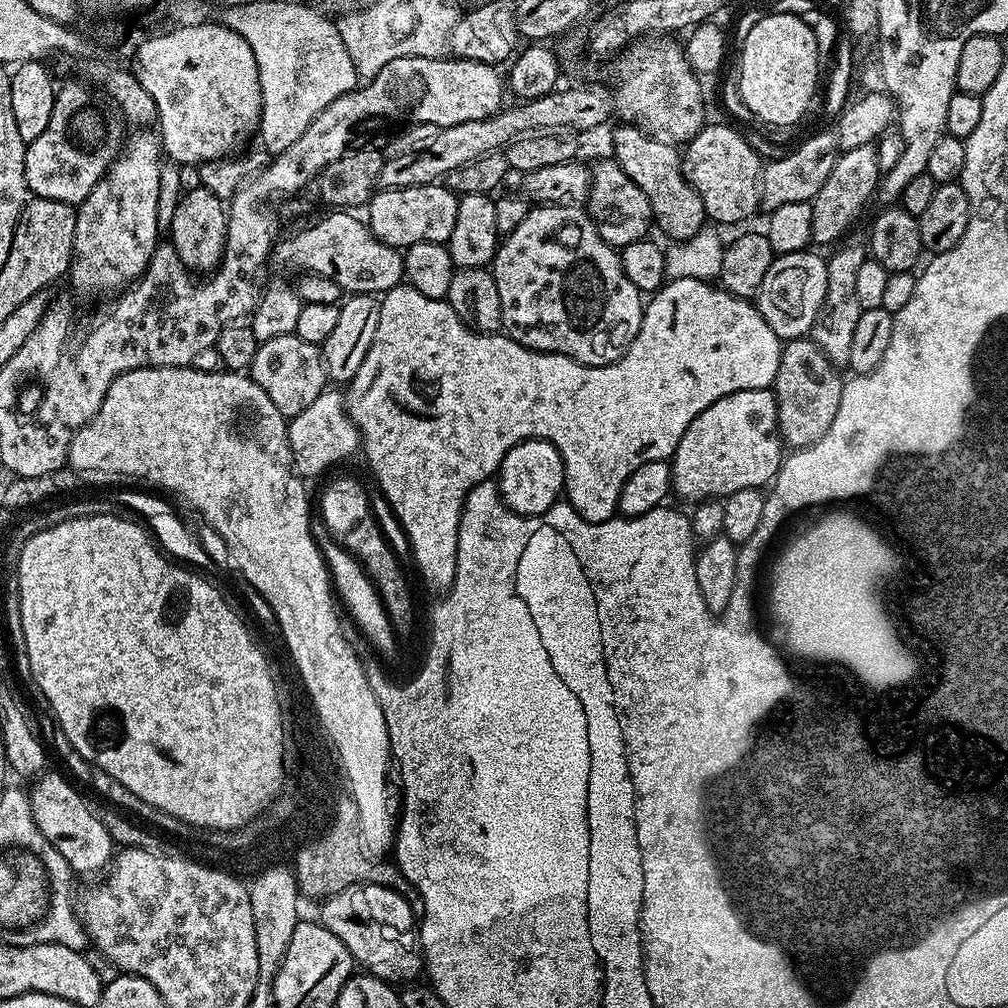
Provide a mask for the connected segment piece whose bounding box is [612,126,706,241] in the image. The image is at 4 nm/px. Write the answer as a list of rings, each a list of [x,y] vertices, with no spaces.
[[[620,126],[612,136],[612,148],[616,151],[616,163],[622,166],[622,170],[631,178],[634,186],[638,186],[642,194],[646,194],[655,227],[660,227],[668,235],[669,241],[692,240],[694,234],[698,234],[698,230],[706,227],[702,198],[698,198],[698,190],[694,190],[694,186],[690,186],[690,182],[686,182],[682,174],[682,156],[677,145],[650,136],[641,128]]]

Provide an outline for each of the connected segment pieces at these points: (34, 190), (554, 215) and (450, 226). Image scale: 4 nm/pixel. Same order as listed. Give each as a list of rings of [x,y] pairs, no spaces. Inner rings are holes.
[[[61,83],[54,110],[50,110],[50,122],[46,122],[46,130],[42,130],[42,134],[38,134],[38,138],[31,140],[24,149],[24,169],[29,193],[79,206],[88,197],[90,190],[94,190],[96,183],[105,176],[112,161],[120,155],[126,140],[124,128],[126,129],[126,121],[120,109],[114,106],[107,95],[100,94],[100,97],[96,97],[84,84]]]
[[[571,203],[529,207],[526,218],[522,218],[522,222],[518,222],[515,230],[507,233],[501,239],[496,250],[496,256],[492,259],[490,271],[494,282],[498,282],[498,299],[502,301],[503,335],[522,346],[533,348],[539,352],[553,352],[554,354],[569,356],[579,364],[589,364],[593,368],[594,366],[614,363],[628,349],[630,342],[638,334],[640,323],[644,317],[645,301],[642,299],[642,293],[634,286],[634,282],[630,282],[630,278],[626,276],[626,270],[622,270],[619,251],[606,243],[602,234],[598,234],[596,223],[592,221],[591,216],[583,207],[573,206]]]
[[[440,182],[405,188],[380,188],[368,201],[366,211],[368,229],[386,246],[407,250],[418,242],[447,245],[450,230],[454,230],[454,222],[458,218],[458,197]]]

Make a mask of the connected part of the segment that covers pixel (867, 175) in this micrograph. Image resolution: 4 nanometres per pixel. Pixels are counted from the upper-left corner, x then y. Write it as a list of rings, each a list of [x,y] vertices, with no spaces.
[[[875,143],[866,146],[854,146],[849,152],[841,151],[834,162],[834,170],[830,170],[830,178],[822,182],[822,190],[810,202],[810,234],[812,244],[832,244],[845,239],[844,231],[859,218],[868,204],[868,199],[875,197],[882,179],[882,170],[878,166],[878,150]]]

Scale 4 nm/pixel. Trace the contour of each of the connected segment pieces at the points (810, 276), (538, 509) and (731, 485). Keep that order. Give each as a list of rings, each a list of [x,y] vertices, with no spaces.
[[[816,250],[791,252],[785,256],[777,255],[770,270],[766,270],[766,278],[762,278],[760,293],[754,298],[762,318],[770,322],[770,330],[774,330],[774,334],[778,334],[784,342],[799,340],[811,333],[812,323],[816,321],[818,310],[826,298],[828,262],[823,255],[820,257],[812,251]]]
[[[523,440],[502,458],[498,473],[500,498],[519,516],[541,516],[549,512],[564,492],[564,463],[558,450],[545,440]]]
[[[772,388],[758,390],[738,390],[726,398],[718,398],[714,406],[706,406],[682,434],[676,453],[670,457],[672,465],[672,492],[684,500],[699,502],[714,500],[734,494],[734,490],[747,488],[763,489],[764,484],[771,485],[780,472],[782,463],[782,441],[778,426],[778,406],[776,393]]]

